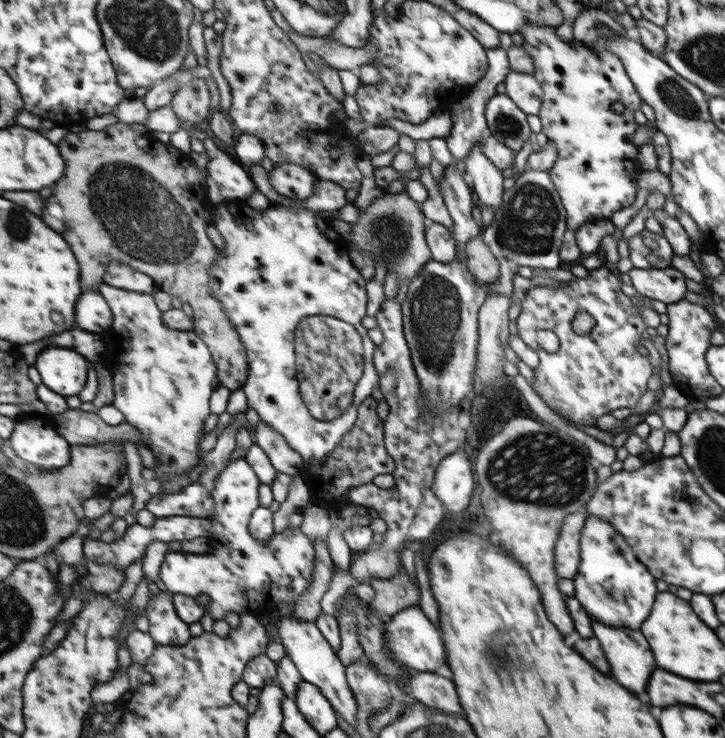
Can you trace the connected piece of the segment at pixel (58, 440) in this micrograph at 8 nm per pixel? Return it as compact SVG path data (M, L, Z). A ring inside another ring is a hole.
M19 419L9 442L32 468L57 471L72 463L72 444L47 419Z

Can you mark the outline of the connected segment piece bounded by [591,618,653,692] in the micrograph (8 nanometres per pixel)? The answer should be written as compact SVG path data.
M592 618L591 628L593 637L597 638L601 644L601 650L605 654L605 660L607 660L611 674L617 680L617 684L625 684L625 688L629 688L631 692L643 692L647 678L653 670L653 654L647 646L645 638L641 636L641 632L637 632L637 630L615 630L608 625L597 623L597 620L592 620Z

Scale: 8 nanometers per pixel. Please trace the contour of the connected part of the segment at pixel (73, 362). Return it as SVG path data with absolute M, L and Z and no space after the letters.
M51 348L39 356L37 368L39 374L43 374L42 382L50 389L66 397L75 397L87 384L89 360L75 350Z

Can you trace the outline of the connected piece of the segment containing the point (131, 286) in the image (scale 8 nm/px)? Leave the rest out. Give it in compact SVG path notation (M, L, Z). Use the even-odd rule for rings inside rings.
M112 260L108 264L104 281L113 285L113 288L121 288L133 292L152 294L156 290L152 277L142 272L137 272L133 267L118 260Z

